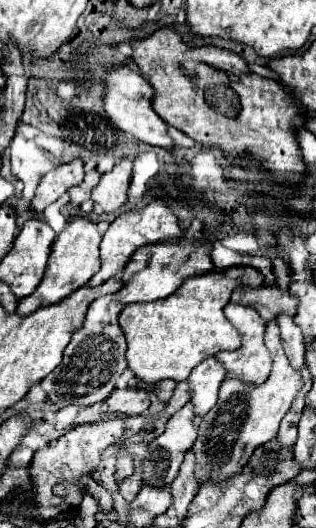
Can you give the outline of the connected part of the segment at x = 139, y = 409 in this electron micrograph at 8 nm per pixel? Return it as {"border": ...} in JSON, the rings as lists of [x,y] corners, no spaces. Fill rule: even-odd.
{"border":[[[125,388],[115,390],[103,404],[103,414],[107,416],[141,416],[149,410],[149,394],[145,390]]]}

